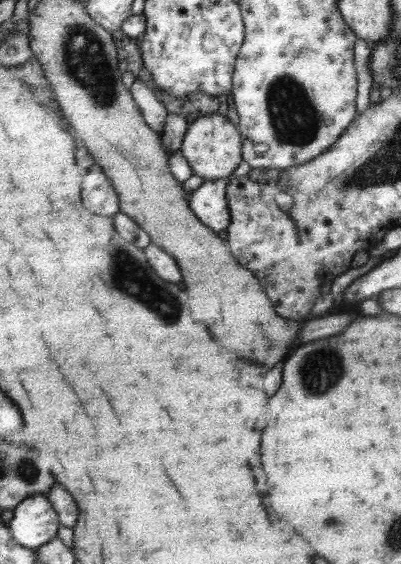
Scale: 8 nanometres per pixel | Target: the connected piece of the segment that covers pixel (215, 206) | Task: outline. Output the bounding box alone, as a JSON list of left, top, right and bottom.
[190,161,251,235]

